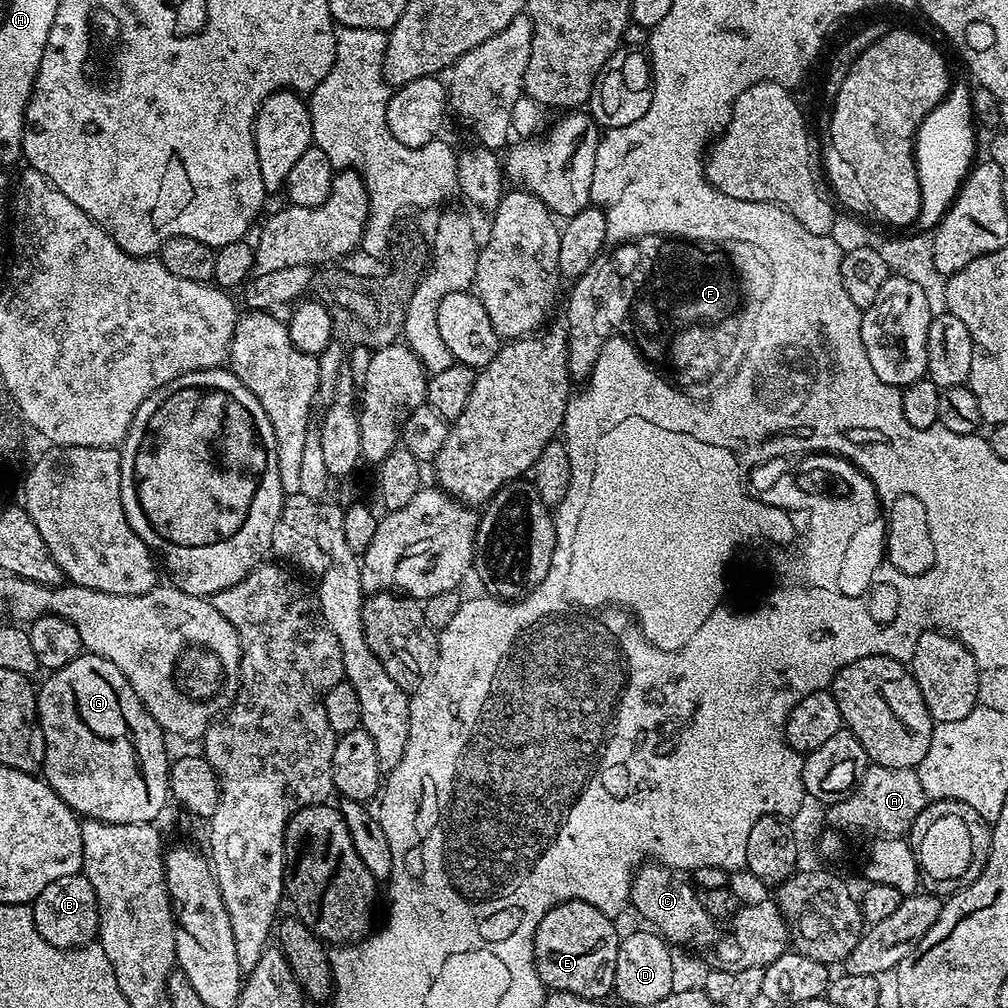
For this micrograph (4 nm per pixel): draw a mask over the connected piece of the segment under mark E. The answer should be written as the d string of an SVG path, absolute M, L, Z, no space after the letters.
M571 900L570 902L562 902L558 906L554 906L550 911L544 913L542 922L536 931L534 938L534 958L536 959L536 973L540 975L540 981L544 984L545 989L553 992L569 992L570 994L578 994L582 998L590 998L591 1000L603 1001L604 996L612 996L614 992L614 966L618 966L618 950L622 939L621 933L616 933L613 917L602 914L602 910L598 910L598 906L590 906L590 902L582 902L581 900Z

